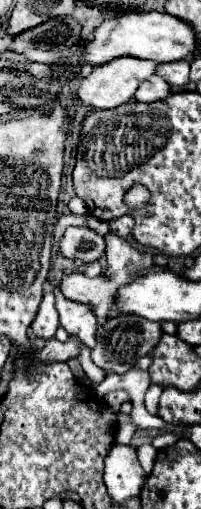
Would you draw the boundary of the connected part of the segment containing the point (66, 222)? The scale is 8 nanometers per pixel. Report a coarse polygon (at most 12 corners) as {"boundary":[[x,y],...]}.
{"boundary":[[89,213],[64,215],[54,226],[52,255],[70,226],[85,226]]}

